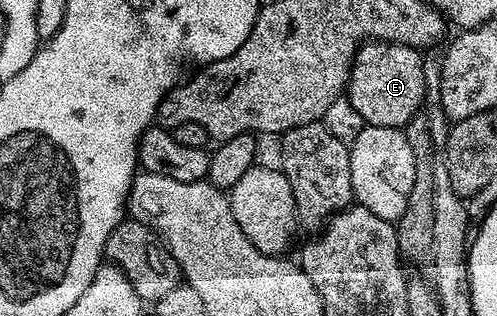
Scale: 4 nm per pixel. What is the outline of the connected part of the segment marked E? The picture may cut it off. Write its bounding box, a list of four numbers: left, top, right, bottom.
[346,42,427,128]

